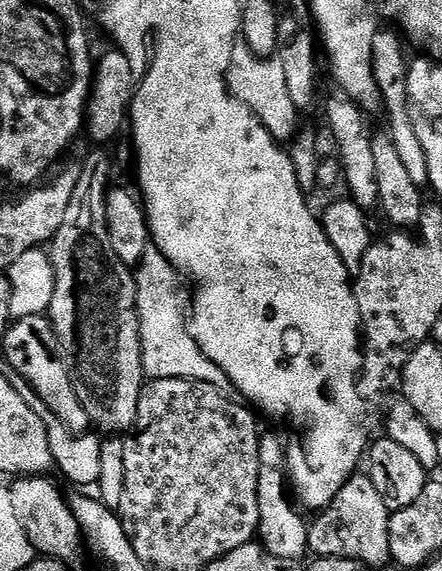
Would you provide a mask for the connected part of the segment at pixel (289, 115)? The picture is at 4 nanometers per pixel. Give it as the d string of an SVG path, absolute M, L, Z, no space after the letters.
M239 42L235 45L231 64L225 75L231 95L246 104L248 110L270 130L276 140L287 142L296 135L297 110L293 106L293 98L289 98L289 89L285 87L285 74L281 70L278 59L255 56L249 51L246 43Z

